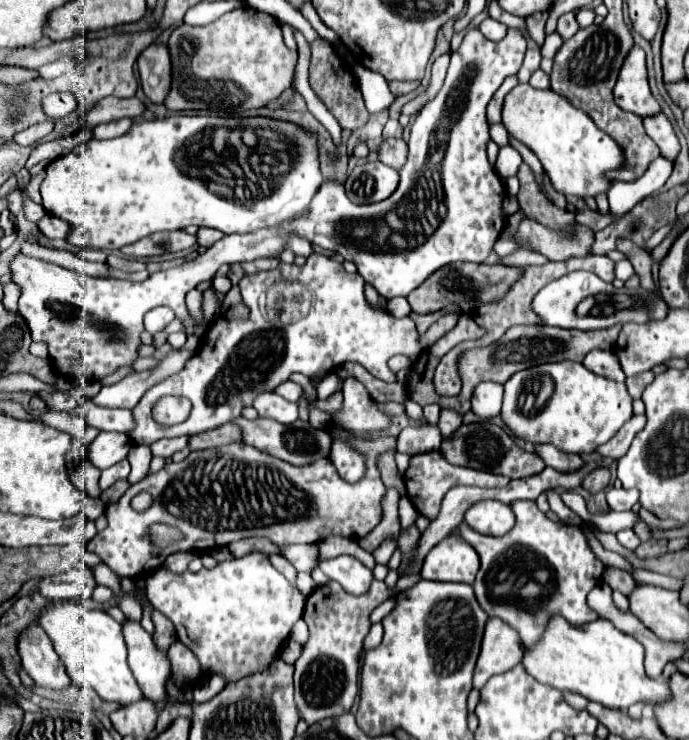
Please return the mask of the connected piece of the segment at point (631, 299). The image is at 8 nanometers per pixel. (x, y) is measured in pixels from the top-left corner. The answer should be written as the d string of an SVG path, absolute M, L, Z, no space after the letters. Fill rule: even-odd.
M569 272L567 276L547 284L533 300L533 310L543 318L543 324L559 326L559 328L579 328L579 330L597 330L597 328L611 328L615 324L647 324L651 320L663 320L667 316L669 306L667 302L653 290L643 288L621 288L617 290L613 284L603 282L593 272ZM591 298L591 310L579 314L579 304Z

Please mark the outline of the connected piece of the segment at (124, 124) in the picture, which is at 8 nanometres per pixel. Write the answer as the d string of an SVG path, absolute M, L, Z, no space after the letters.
M123 118L123 120L117 120L117 122L111 122L111 124L101 124L101 126L95 126L93 128L93 138L115 138L115 136L121 136L125 134L129 128L131 128L133 120L131 118Z

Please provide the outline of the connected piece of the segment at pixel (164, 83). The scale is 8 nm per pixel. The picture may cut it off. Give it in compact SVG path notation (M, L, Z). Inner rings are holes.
M161 44L147 46L139 54L137 64L139 64L141 84L147 98L163 104L171 86L171 60L169 60L167 46Z

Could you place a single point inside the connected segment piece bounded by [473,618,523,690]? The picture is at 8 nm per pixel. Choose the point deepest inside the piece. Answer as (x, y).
(501, 650)

